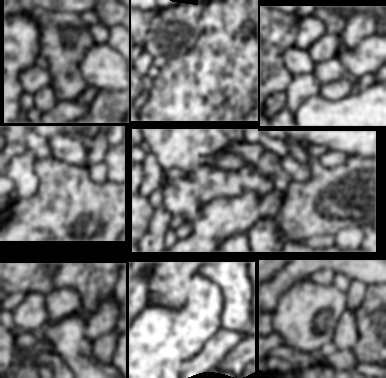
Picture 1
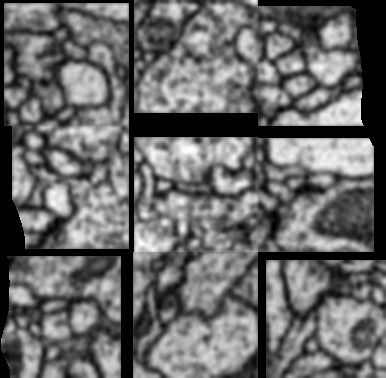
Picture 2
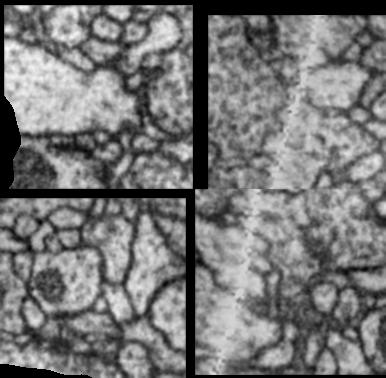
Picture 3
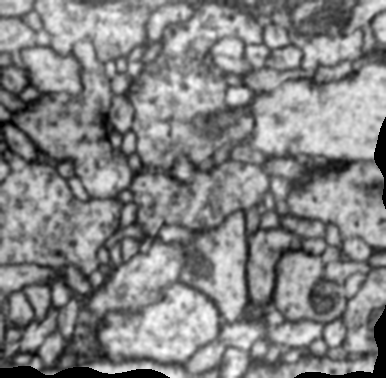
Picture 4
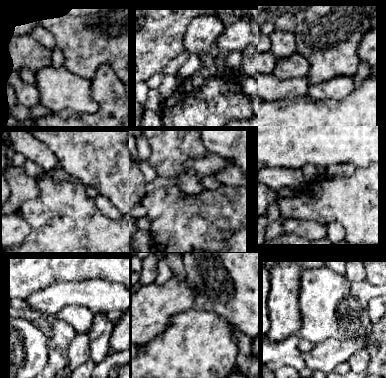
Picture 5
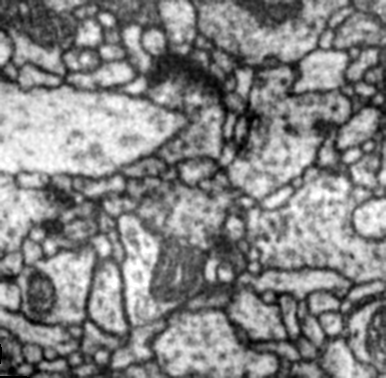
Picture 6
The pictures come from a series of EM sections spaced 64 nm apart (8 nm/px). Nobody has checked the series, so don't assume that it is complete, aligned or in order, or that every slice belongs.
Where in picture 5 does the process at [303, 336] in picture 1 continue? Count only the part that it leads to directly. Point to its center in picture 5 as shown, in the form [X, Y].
[331, 307]

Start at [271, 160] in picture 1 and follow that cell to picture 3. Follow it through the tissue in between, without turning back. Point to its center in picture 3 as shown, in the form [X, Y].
[140, 144]

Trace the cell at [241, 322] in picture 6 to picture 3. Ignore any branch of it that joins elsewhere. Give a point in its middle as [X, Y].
[223, 249]

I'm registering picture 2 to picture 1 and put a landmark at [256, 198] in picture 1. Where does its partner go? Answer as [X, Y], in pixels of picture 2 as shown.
[254, 225]

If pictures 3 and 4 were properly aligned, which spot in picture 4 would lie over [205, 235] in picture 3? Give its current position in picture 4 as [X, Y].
[183, 248]

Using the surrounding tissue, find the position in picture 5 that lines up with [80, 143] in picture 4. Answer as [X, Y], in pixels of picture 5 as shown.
[108, 159]

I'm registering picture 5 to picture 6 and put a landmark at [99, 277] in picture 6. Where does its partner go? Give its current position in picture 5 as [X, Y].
[289, 290]

